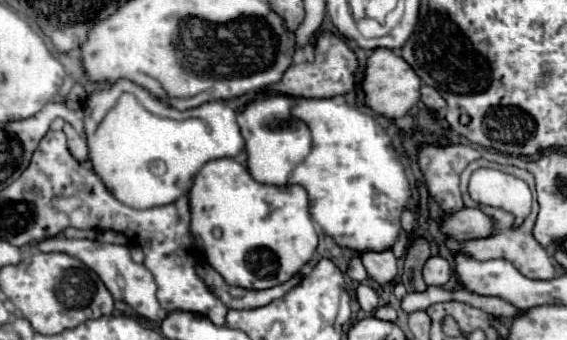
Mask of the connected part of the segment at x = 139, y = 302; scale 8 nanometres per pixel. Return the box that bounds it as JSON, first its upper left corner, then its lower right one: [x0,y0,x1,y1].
[36,236,166,322]

